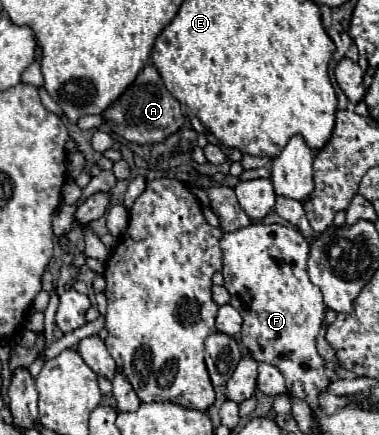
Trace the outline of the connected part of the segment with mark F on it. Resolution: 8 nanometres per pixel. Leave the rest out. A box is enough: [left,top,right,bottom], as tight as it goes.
[220,224,330,408]

